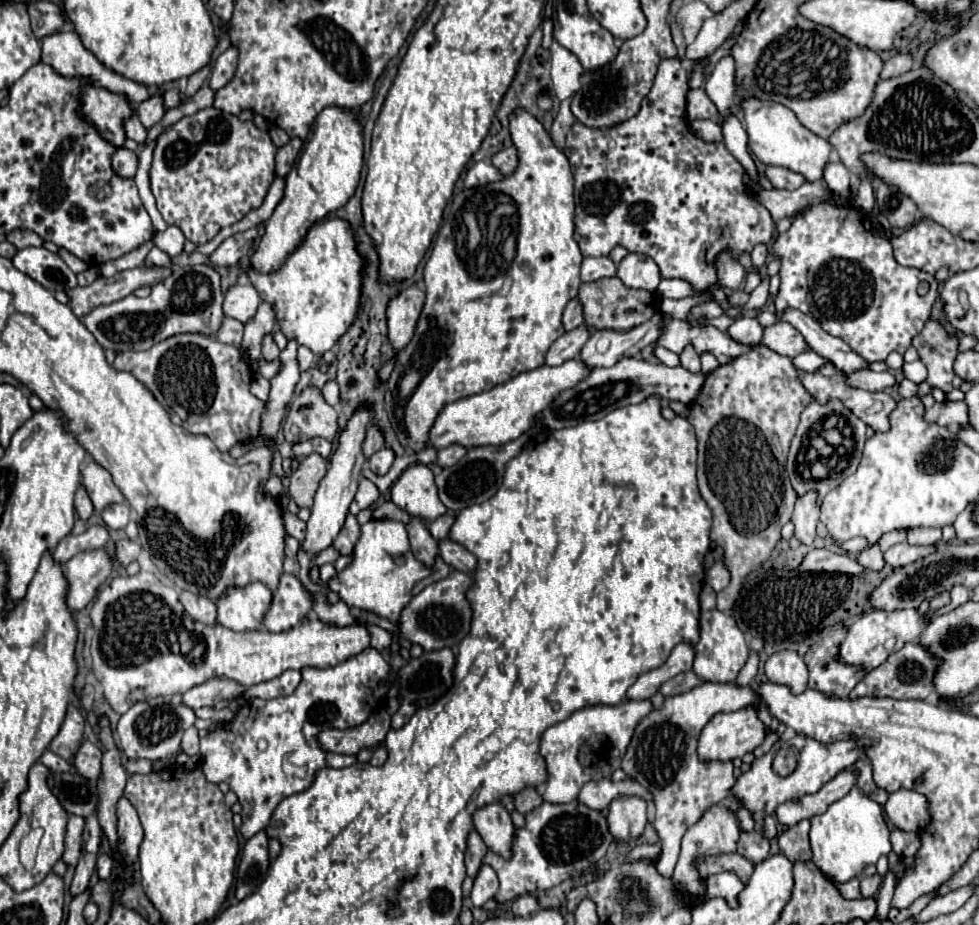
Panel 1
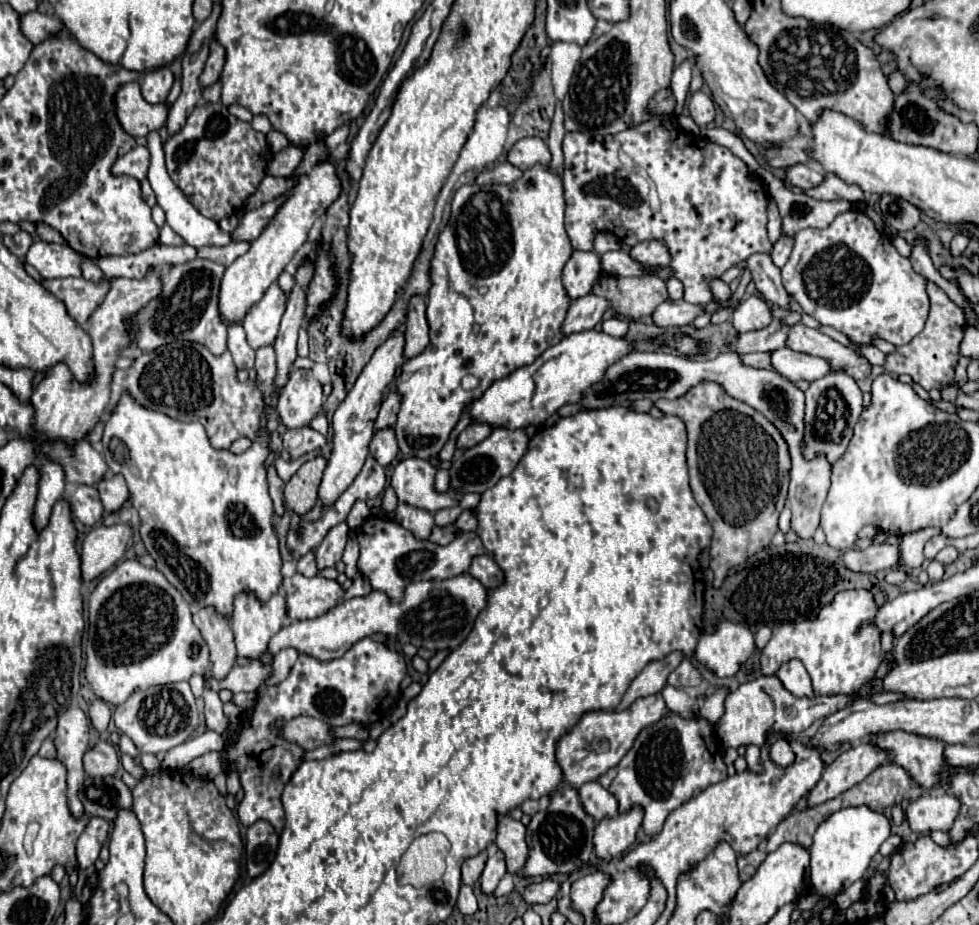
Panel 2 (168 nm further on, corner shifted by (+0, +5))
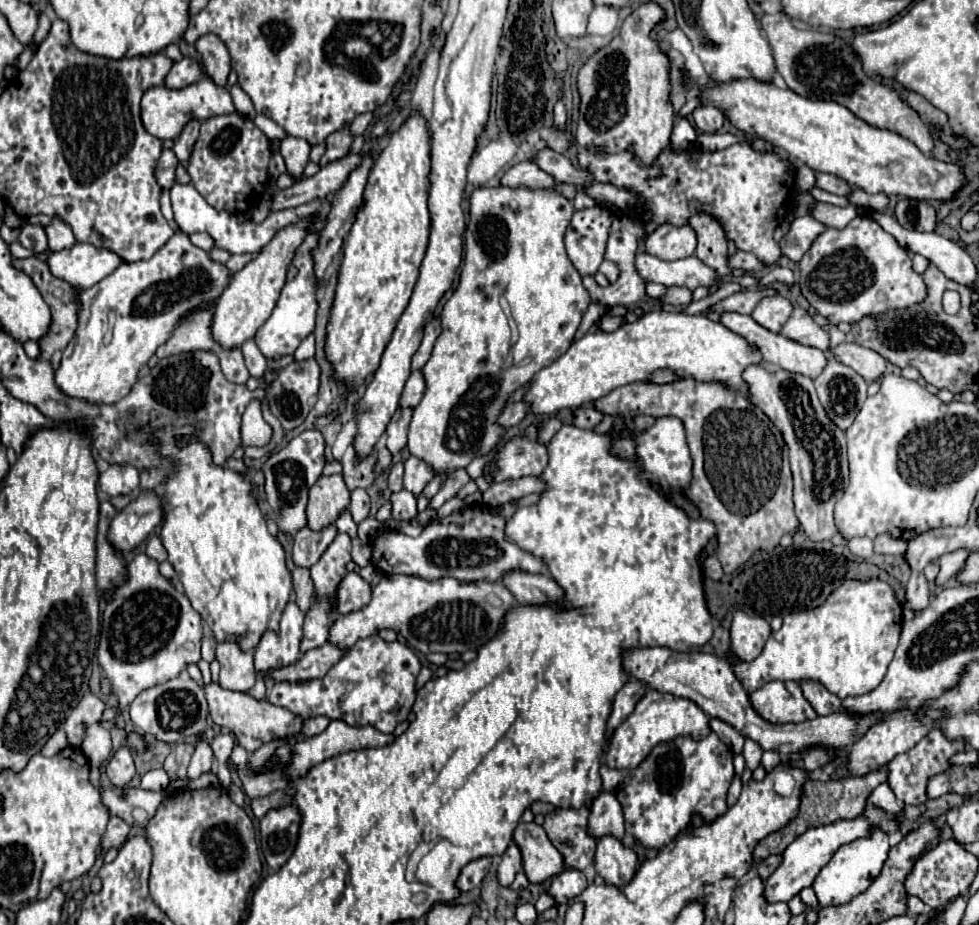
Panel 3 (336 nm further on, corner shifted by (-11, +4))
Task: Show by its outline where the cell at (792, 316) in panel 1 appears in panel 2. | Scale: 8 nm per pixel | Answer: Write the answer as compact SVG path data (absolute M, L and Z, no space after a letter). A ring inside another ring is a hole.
M754 254L746 260L746 268L752 272L752 280L756 282L756 290L764 300L790 310L790 294L786 292L780 280L780 268L774 266L770 254Z

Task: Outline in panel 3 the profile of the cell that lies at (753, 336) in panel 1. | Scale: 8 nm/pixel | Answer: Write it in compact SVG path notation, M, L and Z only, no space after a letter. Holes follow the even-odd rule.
M777 295L777 297L765 297L755 311L751 313L751 317L759 323L765 325L765 329L769 331L781 331L781 327L785 325L785 321L789 319L793 311L793 305L789 299Z

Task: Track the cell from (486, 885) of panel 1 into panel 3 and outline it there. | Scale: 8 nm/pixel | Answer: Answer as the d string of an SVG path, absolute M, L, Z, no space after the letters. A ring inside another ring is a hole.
M511 843L511 845L507 847L507 851L501 855L501 863L499 863L499 867L497 867L499 883L505 885L505 887L509 887L509 885L513 883L515 875L517 875L521 869L523 869L523 865L521 865L521 851L519 851L519 847L517 847L515 843Z

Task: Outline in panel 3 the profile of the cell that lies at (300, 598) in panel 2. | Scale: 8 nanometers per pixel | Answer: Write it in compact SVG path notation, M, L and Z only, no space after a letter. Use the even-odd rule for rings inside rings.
M355 571L347 573L337 591L337 613L347 615L363 609L371 601L371 585Z

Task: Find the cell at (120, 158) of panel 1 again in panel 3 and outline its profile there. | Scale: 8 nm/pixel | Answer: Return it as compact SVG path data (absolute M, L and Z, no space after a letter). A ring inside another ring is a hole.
M163 149L159 165L157 165L157 181L163 189L171 189L175 183L175 169L177 169L177 157L171 149Z

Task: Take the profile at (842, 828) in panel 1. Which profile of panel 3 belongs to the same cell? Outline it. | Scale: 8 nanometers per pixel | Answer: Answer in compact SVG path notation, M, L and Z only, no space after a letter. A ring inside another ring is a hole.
M873 829L871 837L867 837L867 839L857 839L853 843L841 845L837 849L837 853L821 869L821 873L815 877L815 881L811 885L815 895L817 895L819 907L843 905L843 903L851 901L855 895L863 893L869 887L869 881L873 877L877 877L877 873L881 871L881 867L883 867L883 863L887 859L887 851L889 851L889 839L879 829Z

